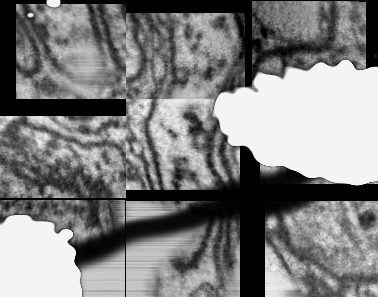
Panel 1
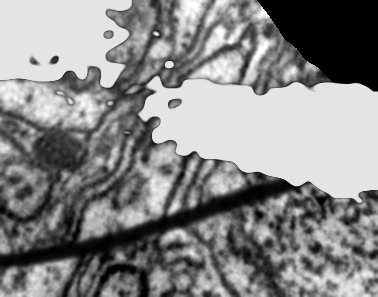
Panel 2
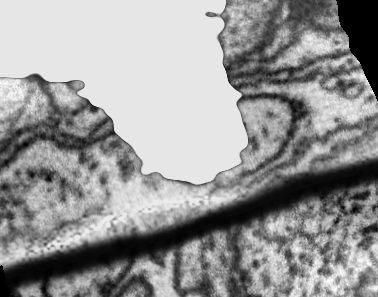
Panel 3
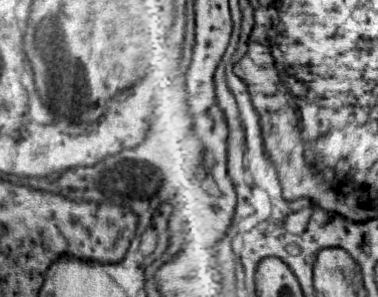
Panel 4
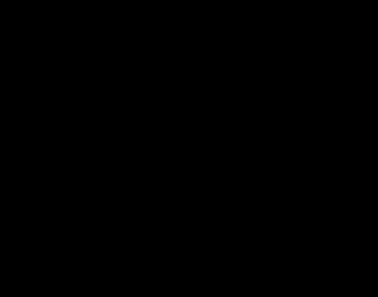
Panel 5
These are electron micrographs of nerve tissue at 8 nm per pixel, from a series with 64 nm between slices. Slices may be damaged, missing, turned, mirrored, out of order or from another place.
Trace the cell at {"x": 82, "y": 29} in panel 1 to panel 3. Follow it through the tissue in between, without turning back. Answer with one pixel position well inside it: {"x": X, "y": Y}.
{"x": 75, "y": 283}

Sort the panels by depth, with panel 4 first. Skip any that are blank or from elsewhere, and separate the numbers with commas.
4, 2, 1, 3

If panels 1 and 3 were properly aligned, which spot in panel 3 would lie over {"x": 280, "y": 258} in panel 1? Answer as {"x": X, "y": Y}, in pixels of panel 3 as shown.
{"x": 289, "y": 46}

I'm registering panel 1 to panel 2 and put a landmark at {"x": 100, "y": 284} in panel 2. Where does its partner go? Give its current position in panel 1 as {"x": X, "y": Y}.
{"x": 143, "y": 51}

